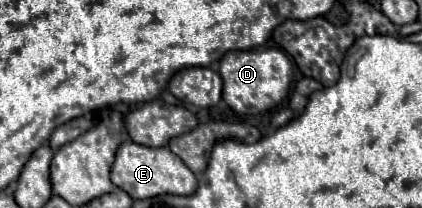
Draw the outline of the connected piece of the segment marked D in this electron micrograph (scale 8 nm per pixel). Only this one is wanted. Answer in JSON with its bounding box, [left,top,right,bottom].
[219,48,293,113]

